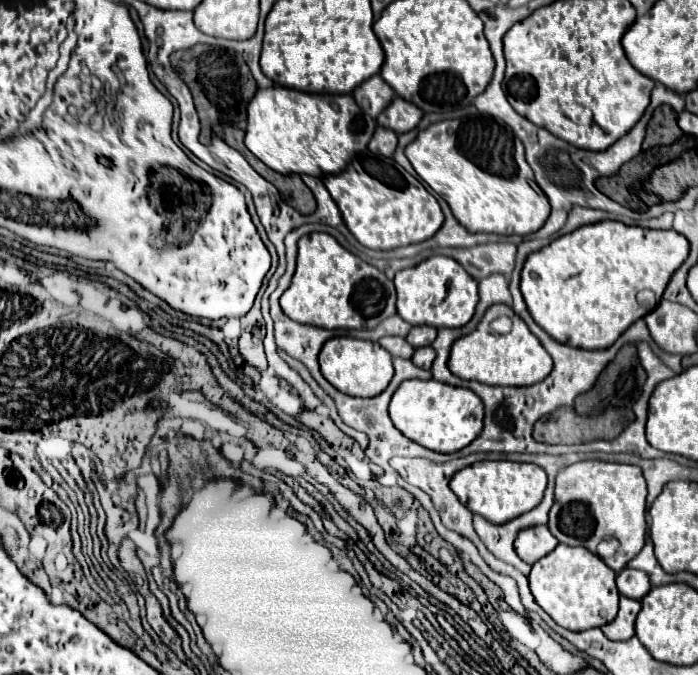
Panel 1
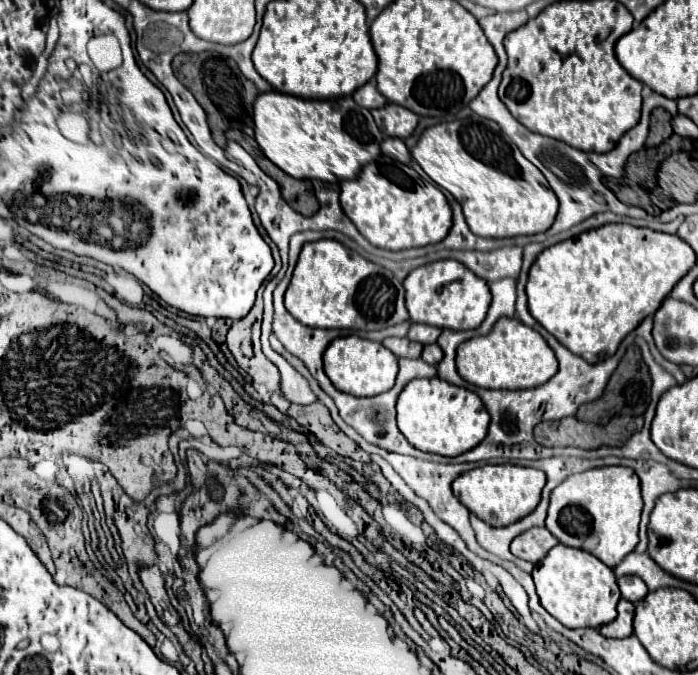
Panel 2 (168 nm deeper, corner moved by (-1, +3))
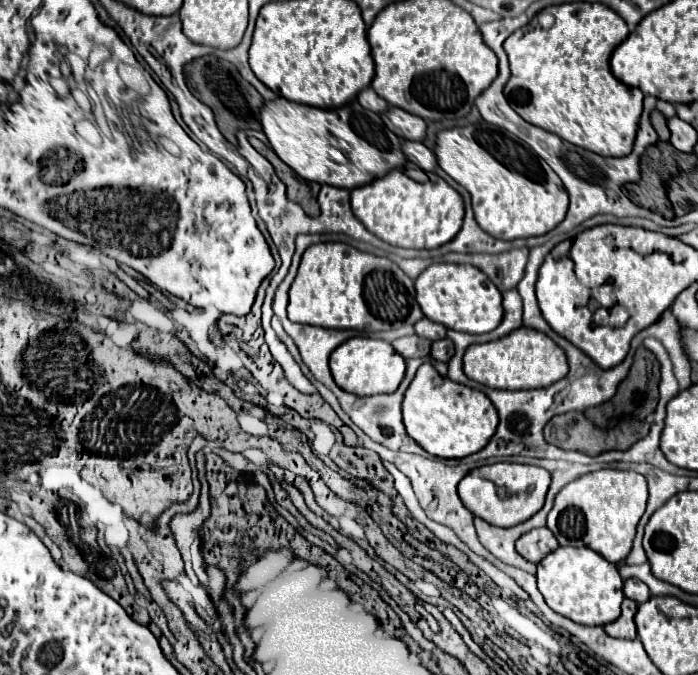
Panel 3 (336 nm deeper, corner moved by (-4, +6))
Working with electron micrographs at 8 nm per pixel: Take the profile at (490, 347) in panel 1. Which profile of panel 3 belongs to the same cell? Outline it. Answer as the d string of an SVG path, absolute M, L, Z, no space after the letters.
M521 327L507 335L507 339L471 345L463 357L465 375L481 385L493 389L539 389L549 387L569 373L565 351L545 333Z

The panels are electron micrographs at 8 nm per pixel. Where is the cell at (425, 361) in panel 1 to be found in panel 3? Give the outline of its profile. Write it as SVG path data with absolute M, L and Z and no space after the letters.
M439 339L431 347L431 357L437 359L437 361L445 361L447 363L453 357L453 353L455 353L455 345L453 345L451 339Z

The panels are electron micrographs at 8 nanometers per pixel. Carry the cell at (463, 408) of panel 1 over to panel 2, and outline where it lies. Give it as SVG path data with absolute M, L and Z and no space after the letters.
M416 378L410 380L396 402L398 428L406 440L424 452L436 452L442 456L458 456L472 450L488 432L488 410L478 394L452 386L440 378Z

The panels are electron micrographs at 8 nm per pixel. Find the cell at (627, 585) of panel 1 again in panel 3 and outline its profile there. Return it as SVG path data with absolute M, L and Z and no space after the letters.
M627 579L625 581L625 597L637 601L637 603L645 603L649 597L651 597L651 591L649 587L639 581L639 579Z

